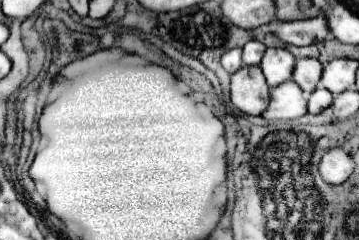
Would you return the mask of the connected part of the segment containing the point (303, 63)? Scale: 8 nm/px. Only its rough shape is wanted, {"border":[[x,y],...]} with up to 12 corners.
{"border":[[300,59],[294,81],[304,93],[318,87],[322,63]]}

